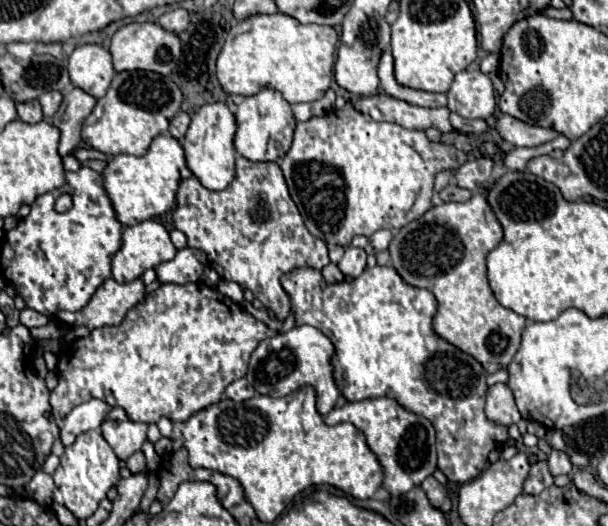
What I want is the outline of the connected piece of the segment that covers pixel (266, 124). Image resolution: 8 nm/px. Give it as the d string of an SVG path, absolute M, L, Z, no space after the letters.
M273 88L261 90L257 96L245 98L235 112L237 118L237 134L235 134L235 148L241 156L253 160L253 162L267 162L267 160L279 160L285 156L285 152L291 148L293 130L295 130L295 118L291 104Z

